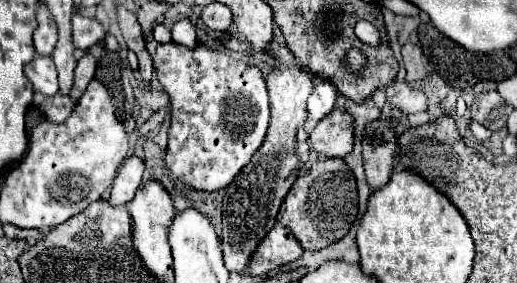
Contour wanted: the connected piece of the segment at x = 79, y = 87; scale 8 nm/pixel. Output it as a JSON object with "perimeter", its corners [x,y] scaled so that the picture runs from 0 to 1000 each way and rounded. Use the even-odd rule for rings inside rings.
{"perimeter":[[[164,184],[164,198],[149,219],[149,240],[145,240],[145,297],[141,297],[141,318],[137,318],[137,346],[161,339],[168,297],[180,283],[184,233],[188,233],[188,212],[180,205],[180,191]]]}

